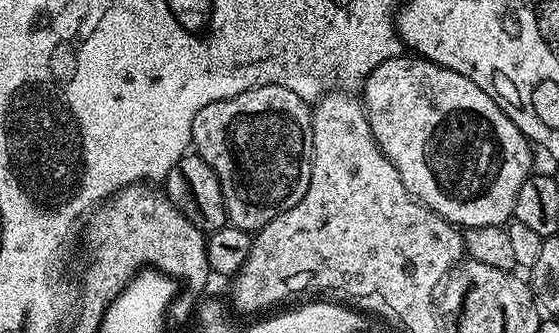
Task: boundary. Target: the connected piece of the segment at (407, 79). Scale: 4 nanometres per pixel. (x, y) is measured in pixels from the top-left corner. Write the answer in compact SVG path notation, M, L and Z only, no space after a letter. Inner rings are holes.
M404 53L370 71L362 84L361 95L377 145L393 161L414 199L460 229L501 227L512 222L517 195L533 173L533 147L481 85L473 85L469 77L461 77L453 69Z

